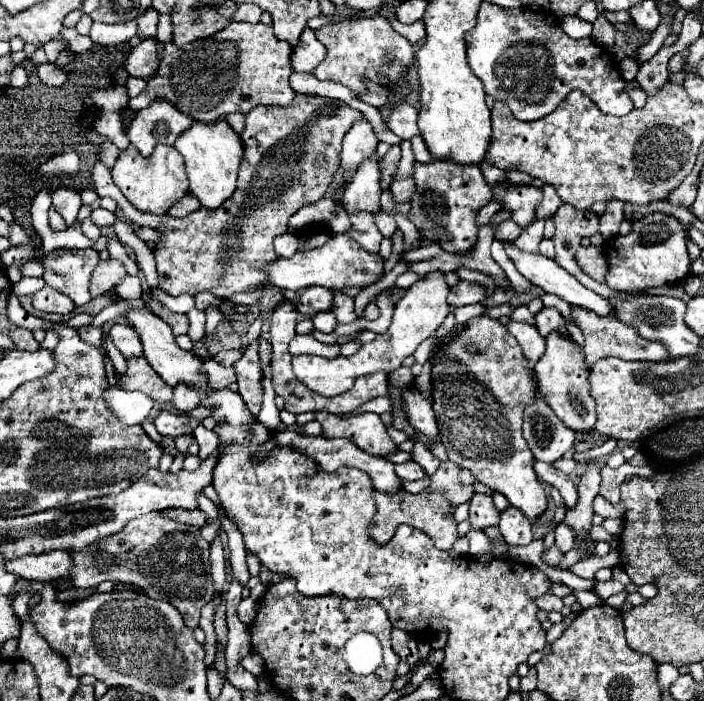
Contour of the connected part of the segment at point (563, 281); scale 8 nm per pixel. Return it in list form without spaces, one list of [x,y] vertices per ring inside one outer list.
[[[503,242],[503,244],[505,244],[505,250],[507,250],[509,258],[513,260],[515,268],[517,268],[517,270],[519,270],[519,272],[529,280],[529,282],[533,282],[533,284],[541,286],[547,294],[555,294],[555,296],[559,296],[561,300],[565,300],[569,306],[577,306],[577,308],[589,310],[589,312],[593,312],[593,314],[597,314],[597,316],[601,316],[601,318],[605,318],[605,316],[617,318],[617,316],[615,316],[615,312],[613,312],[613,306],[611,306],[611,302],[609,302],[607,298],[603,298],[603,296],[595,294],[593,290],[587,290],[579,280],[575,280],[567,270],[563,270],[555,260],[545,258],[545,256],[541,256],[541,254],[523,252],[523,250],[519,250],[513,242]]]

